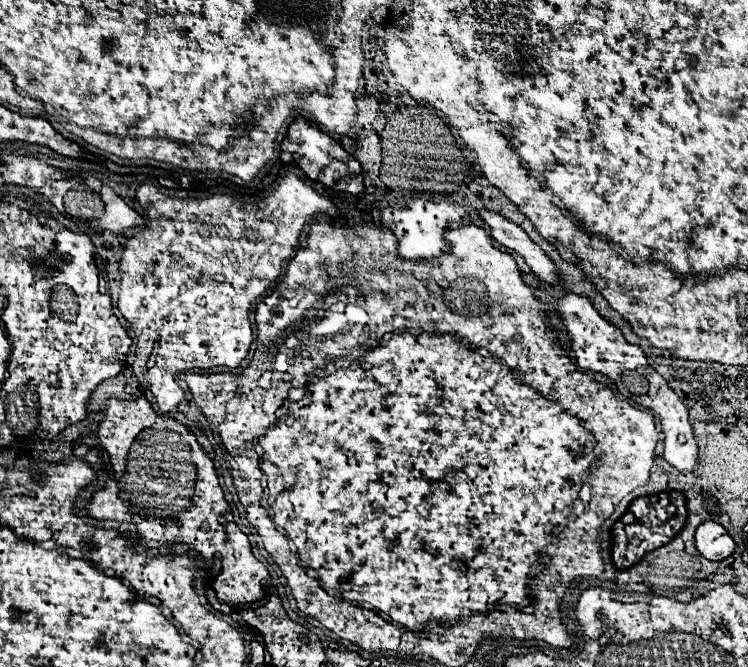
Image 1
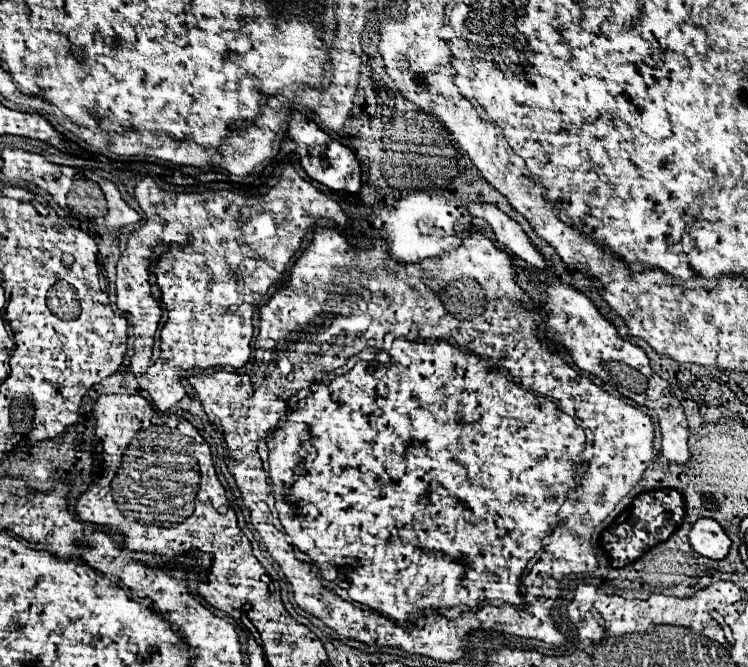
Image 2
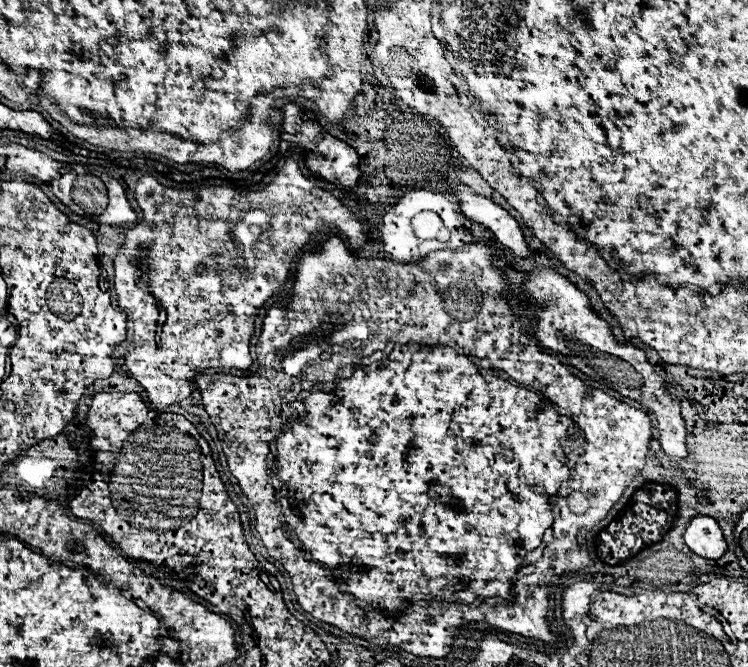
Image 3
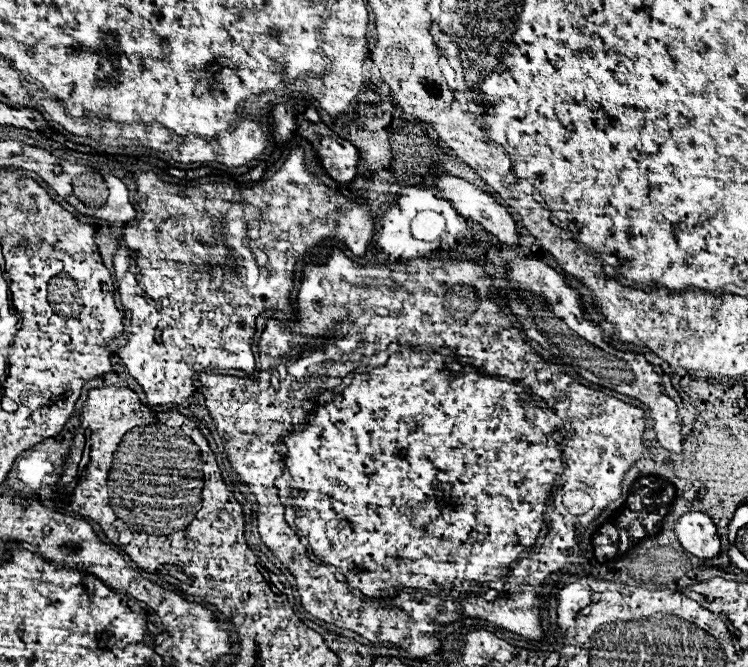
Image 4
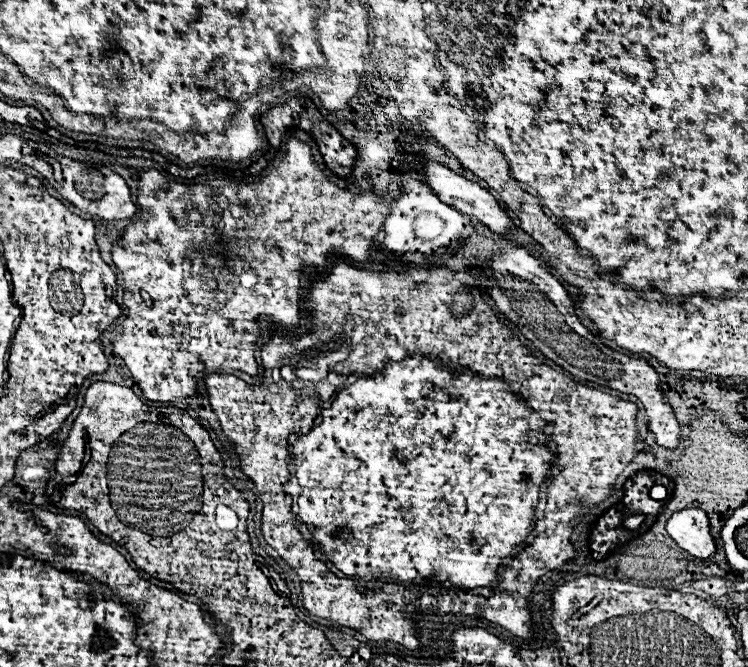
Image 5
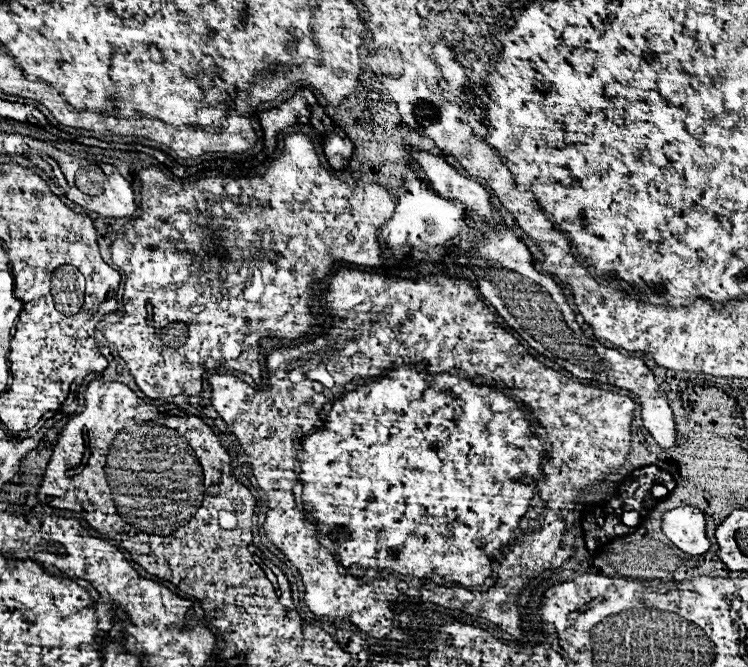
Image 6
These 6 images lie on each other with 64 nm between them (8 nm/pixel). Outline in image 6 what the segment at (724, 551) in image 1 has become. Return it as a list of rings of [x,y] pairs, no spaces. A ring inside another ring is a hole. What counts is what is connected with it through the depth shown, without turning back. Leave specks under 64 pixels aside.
[[[682,506],[668,510],[662,522],[664,534],[684,552],[692,556],[702,556],[710,550],[710,540],[706,538],[704,514],[698,508]]]

